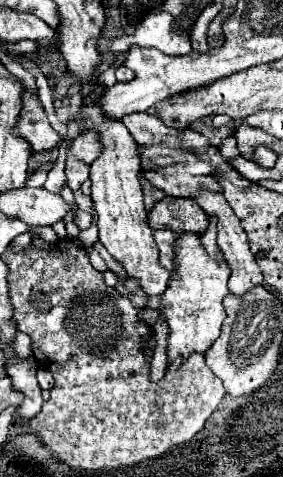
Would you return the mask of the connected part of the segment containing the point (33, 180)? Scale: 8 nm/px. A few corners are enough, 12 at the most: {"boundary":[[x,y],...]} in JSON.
{"boundary":[[56,161],[40,165],[38,171],[28,175],[26,187],[42,187],[48,171]]}

